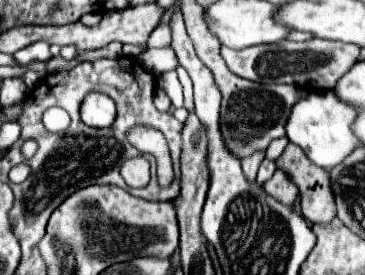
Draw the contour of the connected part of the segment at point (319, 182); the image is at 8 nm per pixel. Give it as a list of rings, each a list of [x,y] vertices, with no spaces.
[[[288,145],[276,167],[288,173],[300,191],[302,215],[310,223],[328,223],[336,217],[336,205],[330,189],[330,173],[314,165],[298,145]]]

